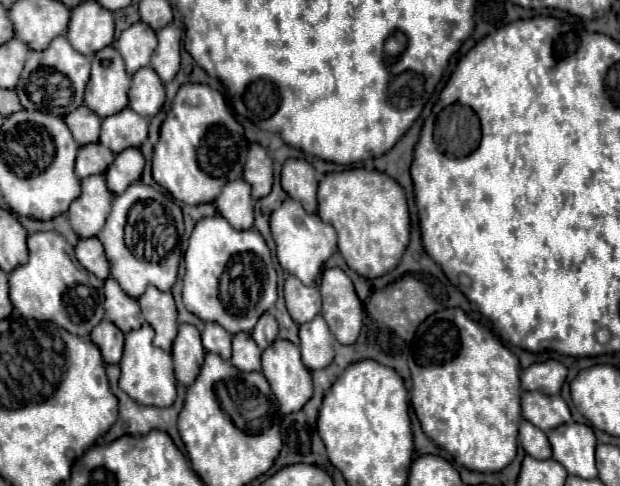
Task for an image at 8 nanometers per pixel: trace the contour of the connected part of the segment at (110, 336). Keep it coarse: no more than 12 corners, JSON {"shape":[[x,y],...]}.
{"shape":[[110,320],[94,326],[90,340],[106,364],[120,362],[124,334]]}

